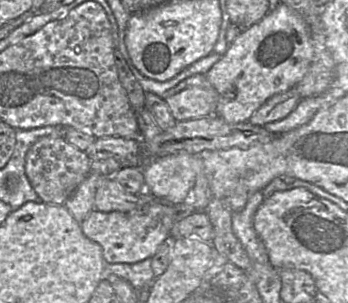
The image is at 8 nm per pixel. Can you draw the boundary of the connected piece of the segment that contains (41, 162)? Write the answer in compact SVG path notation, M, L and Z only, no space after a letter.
M44 136L27 151L25 173L28 181L45 204L64 206L65 201L83 182L90 172L91 160L85 152L67 143L63 137Z

